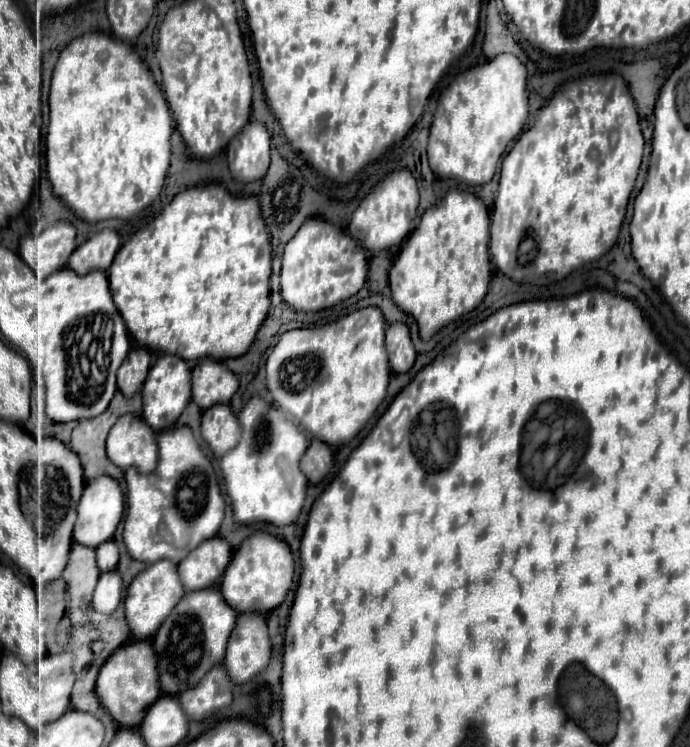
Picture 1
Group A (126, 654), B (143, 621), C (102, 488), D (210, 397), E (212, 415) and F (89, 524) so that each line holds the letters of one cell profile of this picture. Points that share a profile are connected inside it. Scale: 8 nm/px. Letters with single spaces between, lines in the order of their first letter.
A
B
C F
D
E

